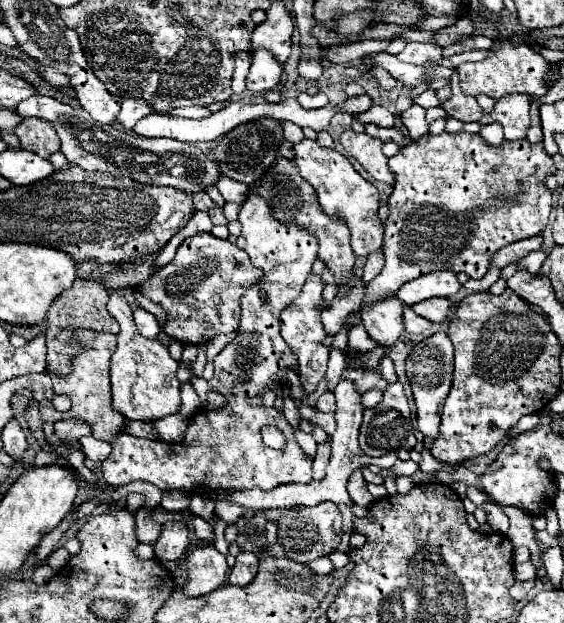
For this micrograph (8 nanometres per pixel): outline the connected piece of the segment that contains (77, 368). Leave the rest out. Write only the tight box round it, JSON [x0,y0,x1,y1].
[39,329,125,443]

